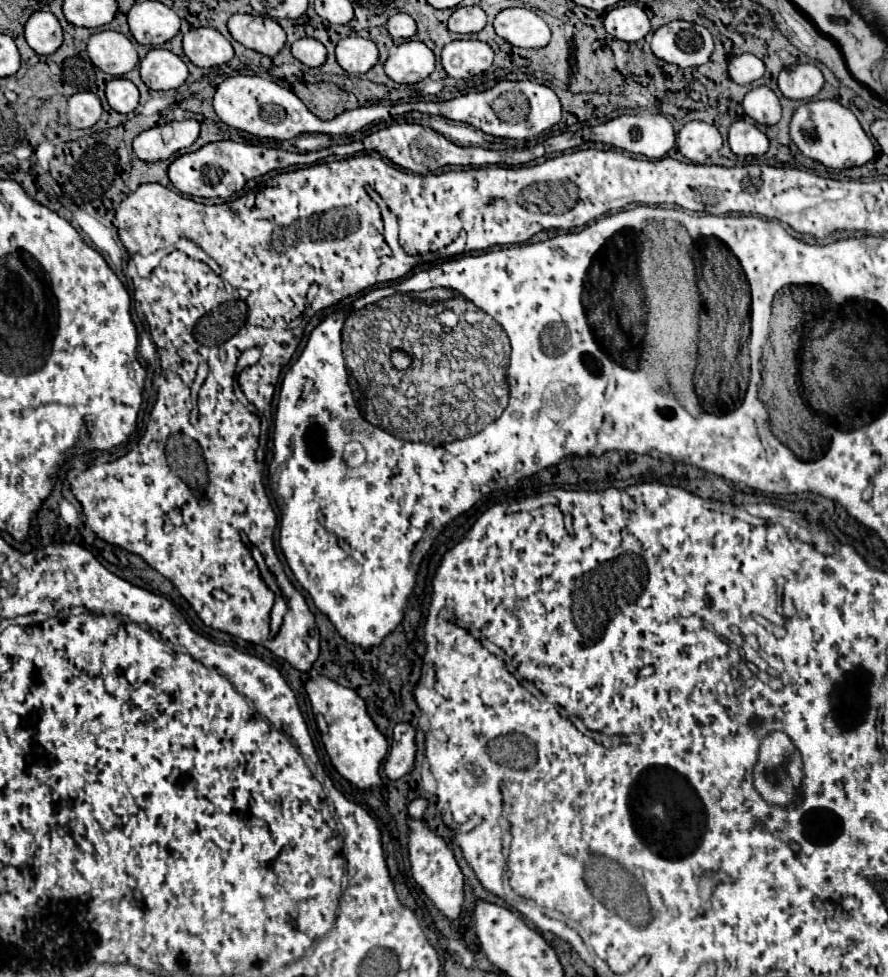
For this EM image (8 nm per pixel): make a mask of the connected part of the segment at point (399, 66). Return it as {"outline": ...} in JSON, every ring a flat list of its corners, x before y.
{"outline":[[405,41,391,51,385,61,385,73,395,83,417,83,435,69,433,51,421,41]]}

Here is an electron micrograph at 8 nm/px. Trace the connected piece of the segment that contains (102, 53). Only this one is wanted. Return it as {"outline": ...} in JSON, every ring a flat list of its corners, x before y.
{"outline":[[99,31,87,41,87,55,95,67,113,77,129,73,137,63,137,51,133,43,117,31]]}

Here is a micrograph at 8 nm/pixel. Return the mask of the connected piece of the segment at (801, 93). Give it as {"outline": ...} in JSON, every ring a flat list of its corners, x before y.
{"outline":[[811,63,791,65,779,73,779,89,789,99,809,99,821,91,823,83,821,69]]}

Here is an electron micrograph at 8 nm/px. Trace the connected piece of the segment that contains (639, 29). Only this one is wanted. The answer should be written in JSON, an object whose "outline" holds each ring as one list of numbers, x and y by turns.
{"outline":[[627,3,607,11,605,29,615,39,633,43,633,41,641,41,651,31,651,23,641,7,637,7,635,3]]}

